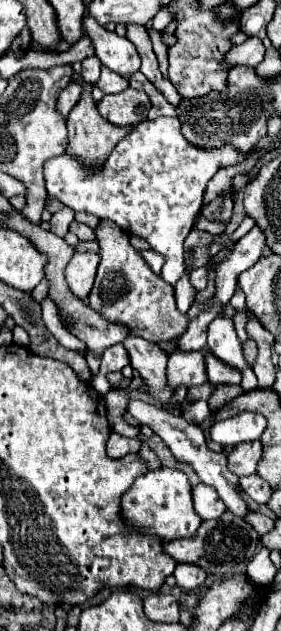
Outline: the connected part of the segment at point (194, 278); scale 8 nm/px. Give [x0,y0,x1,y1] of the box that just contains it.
[190,267,208,291]

